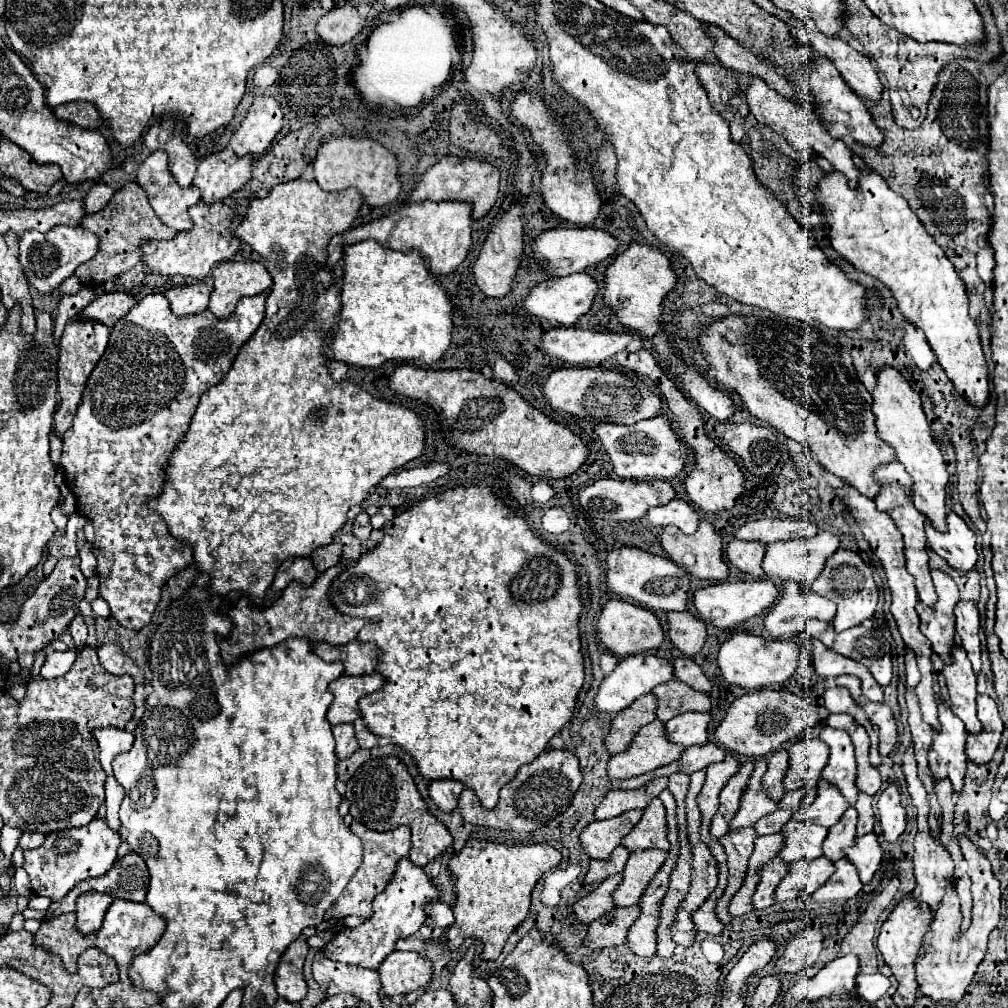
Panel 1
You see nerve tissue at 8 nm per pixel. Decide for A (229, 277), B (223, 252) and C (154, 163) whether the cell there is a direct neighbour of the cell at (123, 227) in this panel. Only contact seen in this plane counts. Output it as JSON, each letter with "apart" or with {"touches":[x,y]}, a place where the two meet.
{"A":"apart","B":{"touches":[155,240]},"C":{"touches":[154,209]}}

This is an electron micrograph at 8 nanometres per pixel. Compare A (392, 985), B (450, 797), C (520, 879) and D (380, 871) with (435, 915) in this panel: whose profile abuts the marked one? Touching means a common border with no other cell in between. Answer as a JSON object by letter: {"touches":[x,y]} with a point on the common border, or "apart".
{"A":"apart","B":"apart","C":{"touches":[453,917]},"D":"apart"}

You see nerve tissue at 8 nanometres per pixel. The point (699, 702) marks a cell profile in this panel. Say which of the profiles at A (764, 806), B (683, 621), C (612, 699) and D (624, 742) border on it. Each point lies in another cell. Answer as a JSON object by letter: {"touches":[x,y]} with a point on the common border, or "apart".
{"A":"apart","B":"apart","C":{"touches":[662,683]},"D":{"touches":[657,704]}}

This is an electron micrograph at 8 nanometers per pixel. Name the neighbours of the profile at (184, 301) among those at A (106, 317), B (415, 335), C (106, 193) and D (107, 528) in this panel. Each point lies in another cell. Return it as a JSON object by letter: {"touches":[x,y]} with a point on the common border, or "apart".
{"A":"apart","B":"apart","C":"apart","D":{"touches":[174,312]}}

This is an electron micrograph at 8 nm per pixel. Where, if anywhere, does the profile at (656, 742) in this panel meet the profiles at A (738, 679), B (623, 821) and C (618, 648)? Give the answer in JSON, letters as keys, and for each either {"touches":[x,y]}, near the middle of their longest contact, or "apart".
{"A":"apart","B":"apart","C":"apart"}

